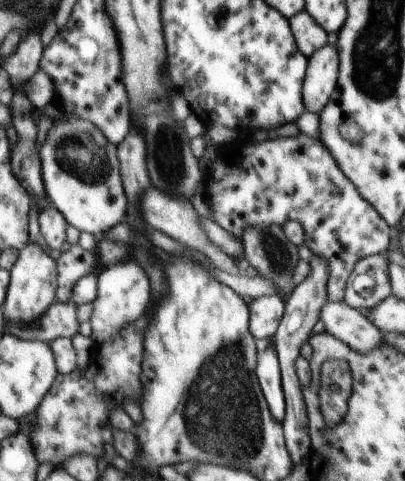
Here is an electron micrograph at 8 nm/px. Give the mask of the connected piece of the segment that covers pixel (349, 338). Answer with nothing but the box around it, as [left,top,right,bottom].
[320,301,386,353]

